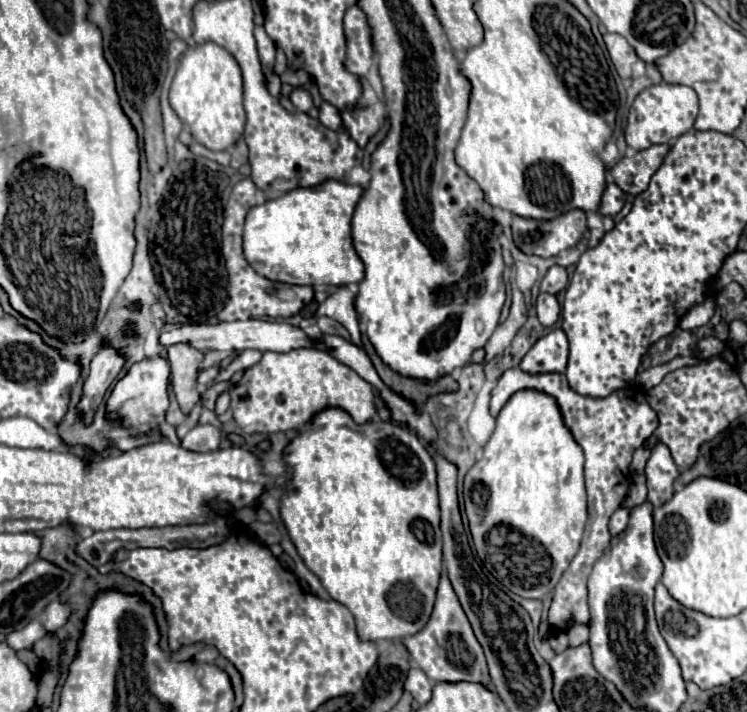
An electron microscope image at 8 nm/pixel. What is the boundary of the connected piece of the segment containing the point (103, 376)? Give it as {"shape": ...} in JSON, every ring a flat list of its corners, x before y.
{"shape":[[112,347,102,349,90,363,90,375,84,383,84,397,80,401,86,423,92,421,96,407,102,403,110,383,116,381,118,373,122,371,122,365,124,365,124,359]]}

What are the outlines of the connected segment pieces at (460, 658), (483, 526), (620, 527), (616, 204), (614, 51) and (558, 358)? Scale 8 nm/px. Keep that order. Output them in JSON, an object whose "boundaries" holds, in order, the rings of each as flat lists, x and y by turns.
{"boundaries":[[[442,571,440,585,436,591,436,605,434,605,432,617,428,619,428,625,424,625,424,629,420,633,414,633,412,637,404,637,402,645,412,655,414,665,418,665,436,683,440,683,440,681,454,683,454,681,464,679,464,681,478,681,478,683,484,683,490,689,494,689,490,683,482,647,472,633,472,627,466,619,466,613,460,607,460,601,452,589,452,583,448,581,446,571]],[[524,389,502,407,496,429,482,449,482,457,464,477,464,503,474,547,484,567,512,593,542,599,560,581,564,569,580,549,586,523,584,453,562,421,556,401,540,391]],[[624,507,616,509,614,515,610,517,610,533,612,535,622,533,626,529,626,525,628,525,628,517,630,517,630,509,624,509]],[[608,183,604,189,604,195,602,195,602,203,600,203,598,213,614,217,622,209,622,205,624,205,622,203,622,189,616,183]],[[606,33,604,35,604,43,608,47,610,59,612,59,618,75,622,79,628,79,632,75,632,65,638,61,636,51,628,45,628,41,624,37,614,35,614,33]],[[556,329,534,343,524,355,520,369,526,373,564,373,568,361,568,339,562,329]]]}

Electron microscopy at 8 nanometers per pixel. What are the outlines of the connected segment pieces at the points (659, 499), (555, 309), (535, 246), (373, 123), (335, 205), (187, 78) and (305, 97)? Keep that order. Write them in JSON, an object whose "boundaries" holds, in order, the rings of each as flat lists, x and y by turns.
{"boundaries":[[[658,443,652,449,652,455,646,463,646,485,648,501,654,507,666,503,674,493,674,481,678,477,678,467,670,457,670,451,664,443]],[[540,293,536,299,536,313,544,327,552,327,560,317,560,305,556,297,550,293]],[[572,209,550,221,512,217,512,235,516,247,526,255,554,257,574,247,586,231,586,215,582,209]],[[362,79,362,83,364,83,364,95,360,101,360,111,344,111,342,123,348,135,364,149,368,141,382,129,386,111,384,103,376,97,370,83,366,79]],[[326,181,310,189,294,189,264,205,252,207,244,225,244,257,258,275,292,285,342,287,364,279,364,263,352,247,350,219,364,189]],[[212,41,188,47,170,87,170,105,182,123,190,127,198,143,212,151,226,151,232,147,242,137,246,123,242,107,242,75,236,59]],[[297,89,296,97,299,104,299,107,295,108,297,112,308,112,313,107,313,99,307,90]]]}

